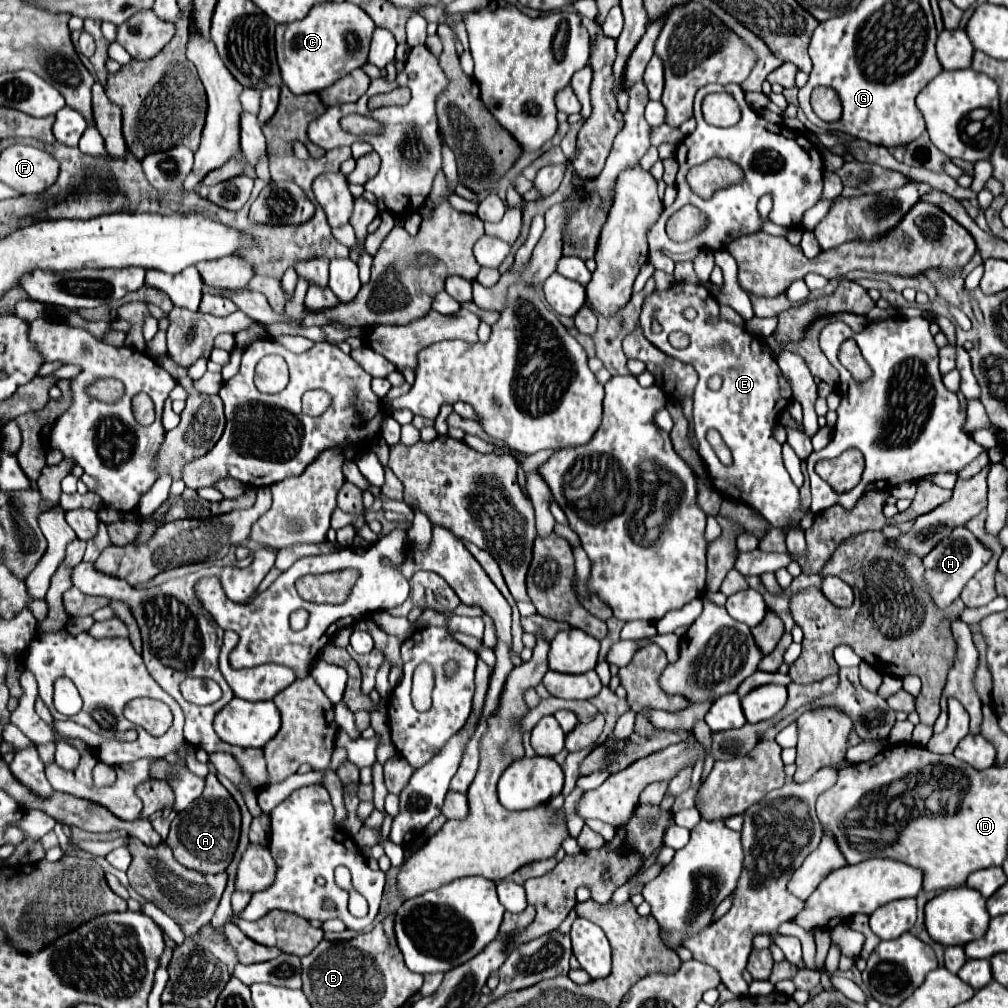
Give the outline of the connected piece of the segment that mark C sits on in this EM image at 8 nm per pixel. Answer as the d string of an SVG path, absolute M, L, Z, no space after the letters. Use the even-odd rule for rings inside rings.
M347 1L315 5L305 19L285 23L285 25L277 25L275 49L277 49L277 61L279 61L283 83L297 95L319 93L319 91L327 89L337 79L349 75L353 69L363 67L363 63L367 61L367 55L369 55L369 43L371 43L373 29L375 29L375 23L369 19L369 15L361 7L357 7L355 3L347 3ZM349 39L355 39L353 49L349 47Z

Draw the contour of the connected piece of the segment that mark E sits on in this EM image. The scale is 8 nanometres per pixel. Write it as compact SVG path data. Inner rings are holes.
M675 283L671 289L651 293L645 299L641 327L645 337L655 347L693 365L697 371L699 378L693 391L693 427L699 441L699 455L707 465L715 489L727 499L755 507L771 525L785 529L791 517L799 521L809 513L799 509L799 489L793 485L783 465L781 443L773 437L773 427L793 399L791 383L783 377L777 359L763 349L763 341L757 335L751 335L743 325L735 325L725 319L717 325L709 325L707 315L719 315L715 297L703 285ZM671 331L687 333L691 339L689 347L671 347L667 341ZM711 375L723 377L719 391L707 389L707 379ZM709 429L717 429L721 433L733 453L733 465L723 465L717 461L717 455L705 437Z

